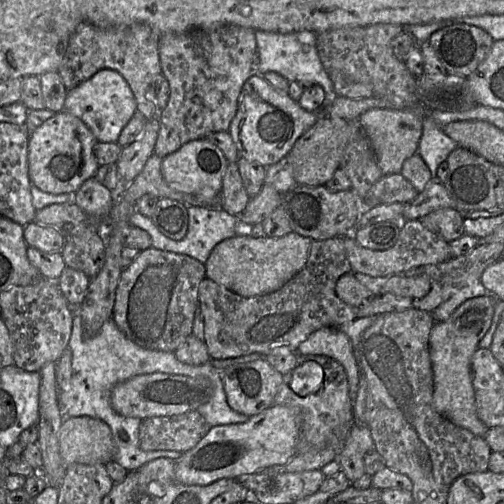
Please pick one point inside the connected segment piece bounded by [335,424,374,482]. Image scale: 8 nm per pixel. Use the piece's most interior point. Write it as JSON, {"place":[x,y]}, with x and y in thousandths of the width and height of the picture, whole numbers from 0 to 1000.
{"place":[712,875]}

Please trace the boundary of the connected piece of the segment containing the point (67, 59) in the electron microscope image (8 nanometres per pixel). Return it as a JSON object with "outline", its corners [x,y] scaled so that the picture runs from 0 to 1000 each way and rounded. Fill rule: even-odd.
{"outline":[[[163,46],[137,79],[115,145],[131,177],[141,179],[200,137],[232,141],[256,167],[270,198],[272,220],[296,238],[310,214],[310,161],[321,149],[313,103],[317,71],[288,46],[222,56]]]}

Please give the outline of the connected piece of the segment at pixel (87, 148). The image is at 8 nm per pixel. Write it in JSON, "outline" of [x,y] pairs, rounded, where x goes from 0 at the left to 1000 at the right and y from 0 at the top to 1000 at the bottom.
{"outline":[[[119,220],[58,268],[56,345],[62,365],[99,385],[149,383],[196,331],[185,292],[194,280],[155,232]]]}

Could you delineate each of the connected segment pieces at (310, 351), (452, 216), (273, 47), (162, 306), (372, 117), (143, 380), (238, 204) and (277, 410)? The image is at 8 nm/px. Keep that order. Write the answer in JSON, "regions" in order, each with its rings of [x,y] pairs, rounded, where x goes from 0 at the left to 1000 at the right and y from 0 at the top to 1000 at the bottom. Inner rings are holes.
{"regions":[[[[639,649],[623,657],[587,694],[589,704],[639,704],[673,718],[687,740],[692,768],[692,788],[702,817],[702,794],[712,770],[712,724],[702,706],[702,692],[690,667],[673,649]]],[[[903,413],[861,417],[829,437],[843,452],[887,480],[895,480],[923,462],[919,427]]],[[[609,60],[567,67],[506,62],[506,71],[514,113],[512,141],[516,149],[538,141],[556,147],[573,163],[591,163],[603,173],[635,169],[645,183],[647,202],[669,190],[653,147],[633,117],[627,97],[627,65]]],[[[302,490],[278,498],[240,542],[222,635],[270,685],[294,694],[345,698],[381,663],[395,565],[409,548],[407,540],[407,526],[373,506]]],[[[829,210],[806,216],[742,214],[712,230],[710,240],[732,274],[760,347],[796,343],[804,317],[827,304],[847,224],[847,216]]],[[[300,740],[234,760],[220,778],[220,804],[236,821],[278,831],[339,825],[389,813],[421,786],[421,762],[407,748]]],[[[452,323],[440,355],[435,411],[456,427],[470,431],[472,437],[472,429],[486,415],[494,397],[470,323]]],[[[540,804],[486,839],[419,847],[377,893],[347,913],[347,950],[363,962],[413,962],[442,948],[502,940],[544,923],[565,923],[591,899],[597,825],[589,812]]]]}

